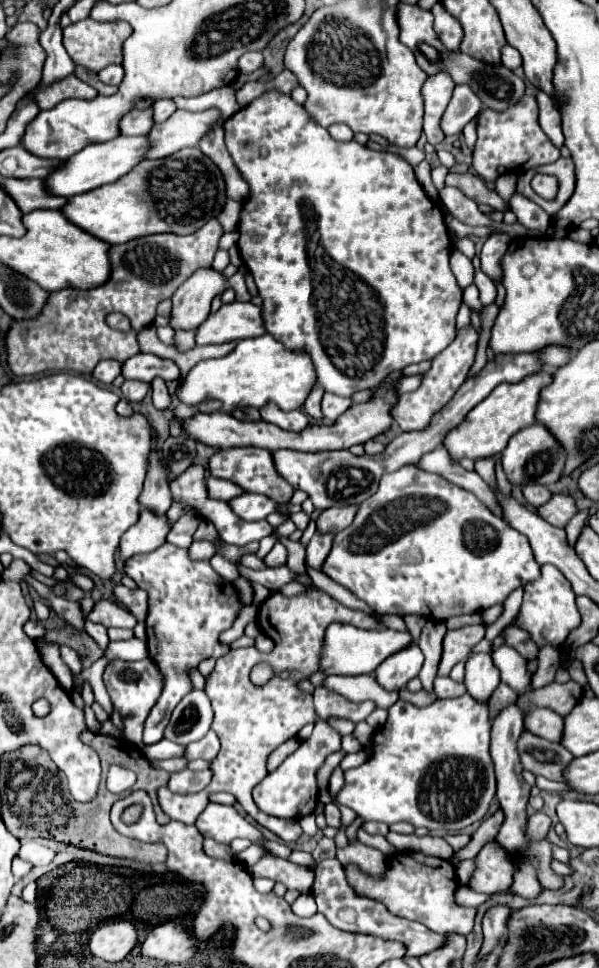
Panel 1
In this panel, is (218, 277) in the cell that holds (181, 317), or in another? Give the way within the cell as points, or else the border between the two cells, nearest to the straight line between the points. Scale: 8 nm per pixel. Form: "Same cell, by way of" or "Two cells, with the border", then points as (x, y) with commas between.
Same cell, by way of (186, 302)

